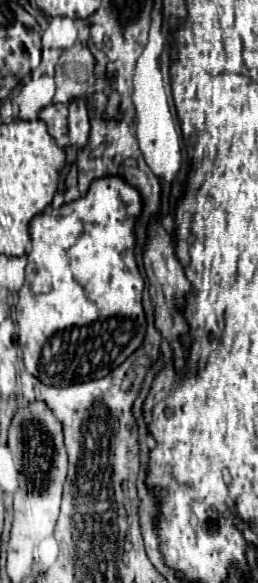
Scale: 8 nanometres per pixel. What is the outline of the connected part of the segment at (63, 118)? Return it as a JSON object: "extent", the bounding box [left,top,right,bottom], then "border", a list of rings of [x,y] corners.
{"extent":[39,103,67,147],"border":[[[53,103],[49,107],[45,107],[39,113],[39,119],[47,123],[49,135],[53,139],[57,139],[57,143],[63,147],[67,145],[67,105],[63,103]]]}

